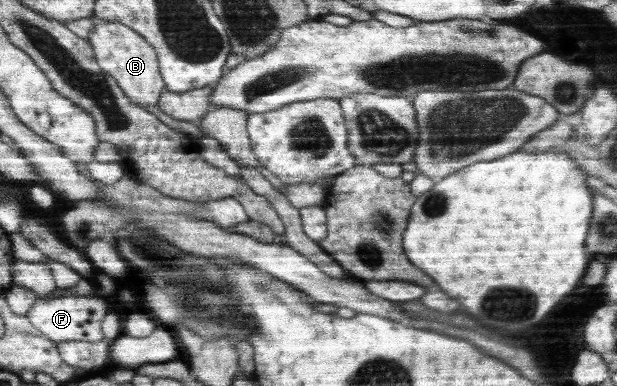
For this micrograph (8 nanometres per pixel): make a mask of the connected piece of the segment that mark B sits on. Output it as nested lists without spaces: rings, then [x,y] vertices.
[[[96,18],[93,30],[89,31],[87,41],[96,51],[97,61],[121,87],[130,103],[138,107],[158,105],[162,93],[165,92],[164,80],[159,70],[159,61],[155,49],[136,30],[122,22],[106,21]]]

